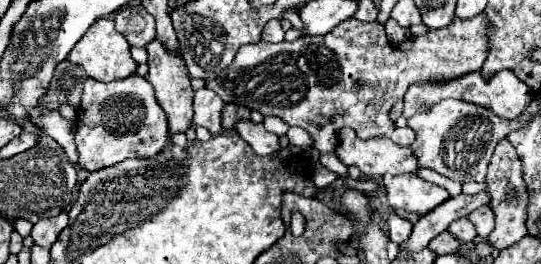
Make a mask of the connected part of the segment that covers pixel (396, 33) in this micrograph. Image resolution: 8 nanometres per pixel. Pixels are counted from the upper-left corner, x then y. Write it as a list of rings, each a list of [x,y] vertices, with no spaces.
[[[391,18],[385,22],[385,30],[387,30],[387,38],[391,40],[393,46],[395,46],[395,44],[401,44],[403,40],[407,40],[407,38],[411,36],[409,30],[405,30],[403,26],[395,24],[395,20],[391,20]]]

